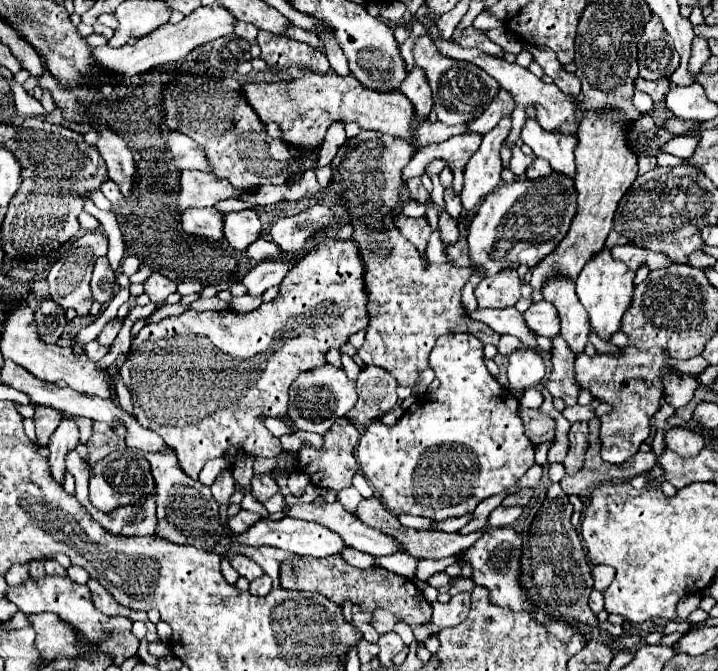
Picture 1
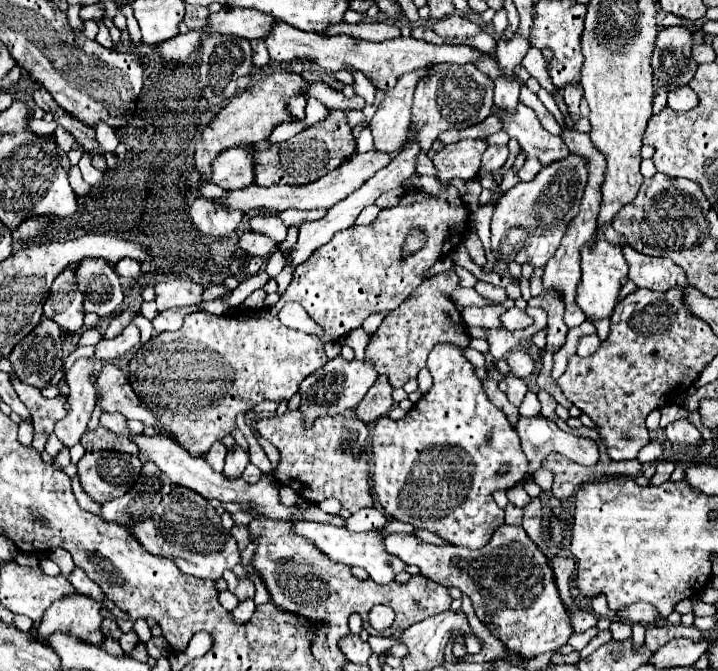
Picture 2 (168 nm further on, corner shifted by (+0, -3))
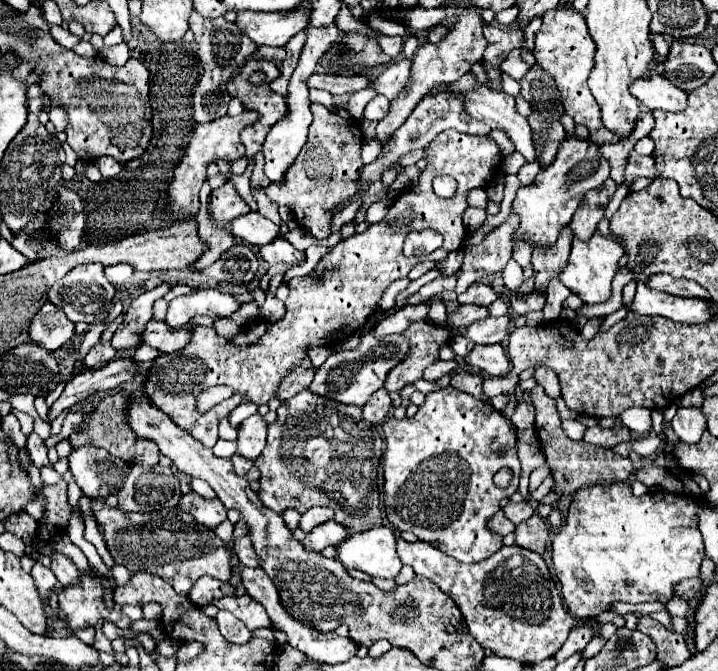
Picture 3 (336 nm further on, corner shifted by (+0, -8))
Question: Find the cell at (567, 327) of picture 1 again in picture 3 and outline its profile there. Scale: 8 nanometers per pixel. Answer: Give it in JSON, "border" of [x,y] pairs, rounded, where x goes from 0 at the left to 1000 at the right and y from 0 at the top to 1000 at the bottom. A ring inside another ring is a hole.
{"border":[[[847,265],[841,274],[836,274],[836,280],[825,283],[813,292],[813,298],[808,301],[808,310],[802,313],[802,319],[794,331],[794,340],[802,355],[819,358],[827,349],[833,331],[841,325],[841,310],[850,301],[855,283],[858,283],[858,271],[852,265]]]}

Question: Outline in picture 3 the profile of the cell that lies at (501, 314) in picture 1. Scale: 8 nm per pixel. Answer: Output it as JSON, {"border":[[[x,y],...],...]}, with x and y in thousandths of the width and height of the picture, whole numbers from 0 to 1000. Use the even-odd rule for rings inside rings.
{"border":[[[638,456],[635,465],[624,468],[624,486],[630,489],[641,489],[641,486],[652,486],[663,477],[671,477],[680,471],[680,462],[677,459],[669,459],[669,456]]]}

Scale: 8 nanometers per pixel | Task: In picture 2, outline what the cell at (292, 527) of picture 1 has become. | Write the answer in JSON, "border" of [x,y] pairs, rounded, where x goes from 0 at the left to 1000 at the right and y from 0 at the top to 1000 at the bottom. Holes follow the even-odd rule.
{"border":[[[409,776],[407,779],[407,794],[432,803],[432,809],[448,821],[451,827],[457,827],[457,833],[462,833],[465,839],[476,839],[476,842],[501,842],[513,851],[513,857],[524,866],[524,869],[543,869],[549,866],[549,860],[565,848],[565,839],[560,839],[557,833],[552,833],[549,827],[538,824],[535,815],[529,812],[532,800],[524,791],[510,791],[510,794],[493,794],[485,791],[482,785],[462,785],[454,779],[437,779],[437,776]]]}

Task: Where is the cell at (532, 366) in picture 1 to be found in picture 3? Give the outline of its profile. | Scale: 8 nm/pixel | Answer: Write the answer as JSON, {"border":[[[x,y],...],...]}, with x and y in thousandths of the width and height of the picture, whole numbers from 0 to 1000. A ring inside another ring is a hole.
{"border":[[[674,513],[674,516],[660,516],[657,525],[646,534],[646,539],[682,560],[705,560],[710,551],[710,542],[696,539],[696,534],[699,534],[696,513]]]}

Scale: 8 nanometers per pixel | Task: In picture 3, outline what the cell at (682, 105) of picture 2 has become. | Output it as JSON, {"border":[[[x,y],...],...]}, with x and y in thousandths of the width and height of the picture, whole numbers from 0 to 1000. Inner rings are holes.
{"border":[[[908,107],[903,113],[894,113],[891,119],[883,119],[877,125],[877,137],[903,164],[919,161],[925,167],[947,167],[958,155],[953,134],[939,128],[930,116],[914,113]]]}

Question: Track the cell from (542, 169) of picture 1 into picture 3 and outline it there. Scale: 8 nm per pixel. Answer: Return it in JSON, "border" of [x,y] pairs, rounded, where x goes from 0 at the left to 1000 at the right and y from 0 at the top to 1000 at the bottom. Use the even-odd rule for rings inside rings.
{"border":[[[735,241],[735,244],[730,244],[727,250],[724,250],[724,256],[721,256],[721,265],[724,265],[724,271],[730,274],[730,277],[735,277],[735,274],[741,274],[744,271],[744,265],[747,265],[747,259],[752,256],[752,247],[749,247],[749,241],[747,244],[741,244],[741,241]]]}

